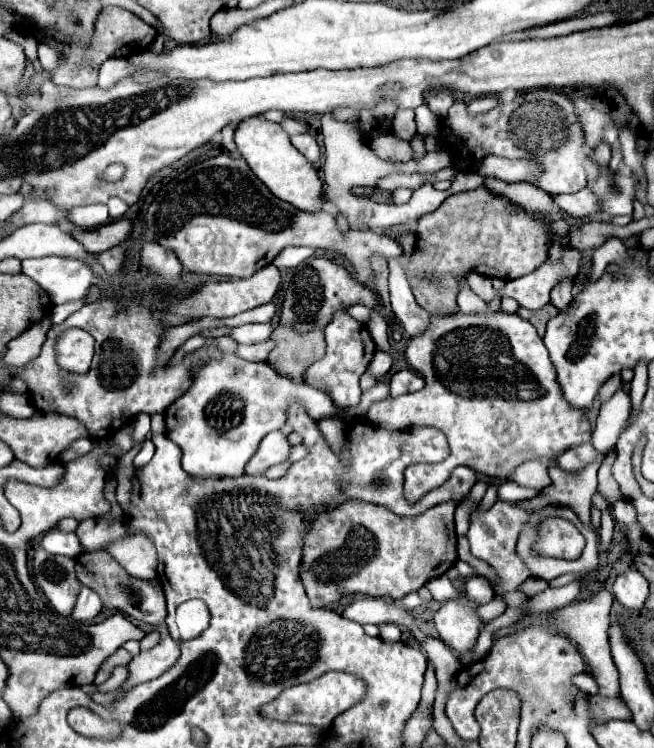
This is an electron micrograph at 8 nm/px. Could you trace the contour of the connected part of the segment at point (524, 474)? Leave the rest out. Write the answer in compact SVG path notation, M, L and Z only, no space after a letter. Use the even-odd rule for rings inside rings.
M531 460L518 466L512 480L522 486L535 488L539 492L551 484L548 468L540 460Z

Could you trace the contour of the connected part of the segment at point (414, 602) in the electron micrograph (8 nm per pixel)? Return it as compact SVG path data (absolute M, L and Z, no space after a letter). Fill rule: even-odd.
M412 592L412 594L406 594L406 598L398 600L396 604L398 604L398 606L402 606L402 608L406 608L406 610L414 610L414 608L422 606L422 604L424 604L424 600L422 600L416 592Z

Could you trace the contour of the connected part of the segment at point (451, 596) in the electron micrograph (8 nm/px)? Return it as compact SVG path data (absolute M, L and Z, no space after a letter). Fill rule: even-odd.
M438 576L426 584L426 588L432 592L432 598L436 602L448 602L448 600L460 600L462 594L452 586L448 576Z

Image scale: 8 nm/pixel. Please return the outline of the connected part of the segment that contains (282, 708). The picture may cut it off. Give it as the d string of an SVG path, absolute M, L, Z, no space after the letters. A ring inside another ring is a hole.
M328 672L326 676L320 676L312 682L292 686L284 690L274 702L264 706L264 716L276 718L276 720L286 720L286 722L298 722L298 724L310 724L318 728L320 732L328 730L332 720L342 714L346 708L354 706L354 688L364 688L364 682L356 678L354 674L348 672Z

